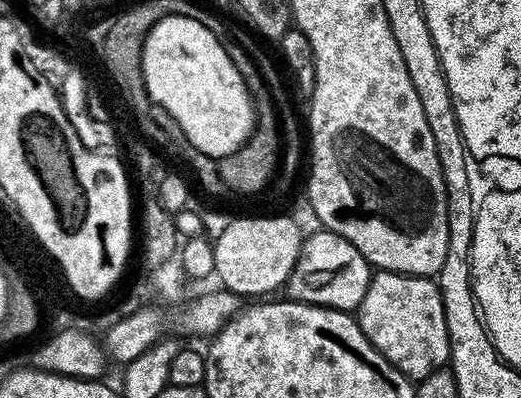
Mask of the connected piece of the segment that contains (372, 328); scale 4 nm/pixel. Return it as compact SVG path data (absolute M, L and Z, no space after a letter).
M378 272L369 282L369 290L361 303L367 309L356 310L355 316L361 330L375 348L388 359L400 373L410 379L424 379L438 367L450 360L449 332L445 322L445 310L435 303L440 302L441 291L436 280L427 277L407 277L399 273Z

